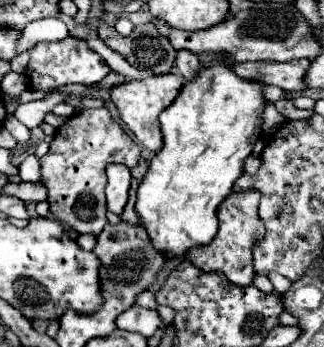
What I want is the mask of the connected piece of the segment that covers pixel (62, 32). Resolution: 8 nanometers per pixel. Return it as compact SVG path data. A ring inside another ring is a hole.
M46 18L46 20L36 20L30 22L26 26L26 30L22 30L20 42L16 52L26 52L28 48L32 48L36 42L54 42L54 40L62 40L68 34L68 28L62 20L58 18Z

